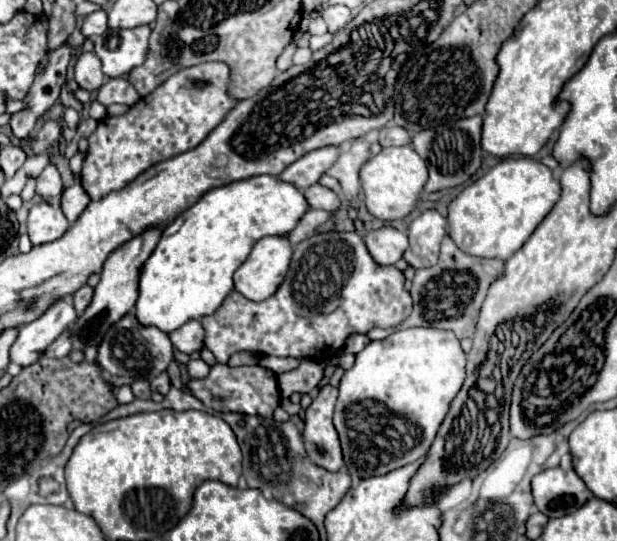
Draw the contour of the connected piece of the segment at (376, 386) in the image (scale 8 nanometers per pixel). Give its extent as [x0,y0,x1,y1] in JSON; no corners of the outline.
[333,328,465,482]

